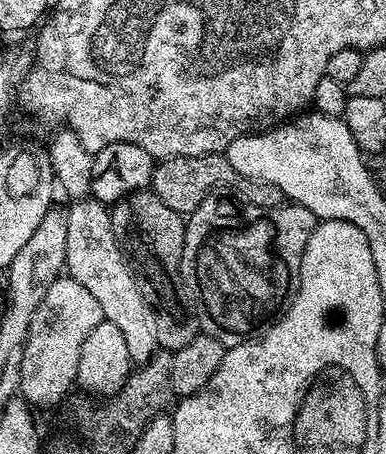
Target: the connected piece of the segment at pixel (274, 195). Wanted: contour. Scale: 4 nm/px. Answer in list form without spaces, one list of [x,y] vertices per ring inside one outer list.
[[[224,153],[204,154],[203,156],[175,156],[174,158],[162,158],[153,167],[153,180],[151,189],[154,194],[167,204],[167,208],[175,208],[183,216],[193,213],[194,208],[202,200],[214,193],[216,186],[226,186],[237,194],[242,194],[244,201],[251,206],[280,206],[283,195],[275,184],[257,182],[254,178],[243,176],[231,168],[231,164],[225,158]]]

